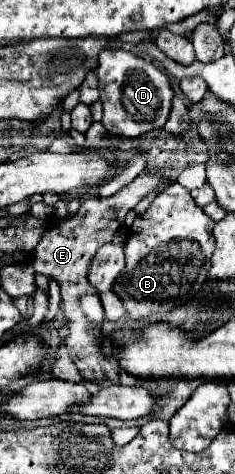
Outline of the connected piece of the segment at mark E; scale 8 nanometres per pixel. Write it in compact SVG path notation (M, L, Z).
M142 173L132 183L122 187L118 193L106 199L86 199L80 207L80 211L72 217L66 217L64 223L58 223L52 227L44 239L38 243L32 265L34 271L40 275L46 275L48 279L58 281L60 295L62 295L62 309L64 309L64 323L68 327L68 335L64 339L64 345L68 347L72 359L78 365L78 371L82 375L94 375L94 377L108 377L112 379L118 375L118 367L112 365L104 355L104 345L108 343L108 337L102 333L102 321L106 319L100 295L98 291L88 283L86 271L88 263L92 261L94 253L112 241L114 233L124 225L124 215L136 207L138 201L142 201L146 195L154 193L158 185L162 183L160 173Z

